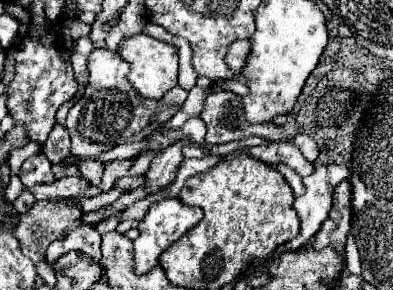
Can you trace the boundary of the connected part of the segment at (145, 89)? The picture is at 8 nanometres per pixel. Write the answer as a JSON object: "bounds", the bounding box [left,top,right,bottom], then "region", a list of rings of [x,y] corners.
{"bounds":[116,33,178,99],"region":[[[138,33],[132,37],[124,37],[118,51],[116,51],[124,61],[130,63],[130,73],[128,81],[132,87],[148,99],[162,99],[162,95],[178,83],[178,47],[158,41],[150,35]]]}

